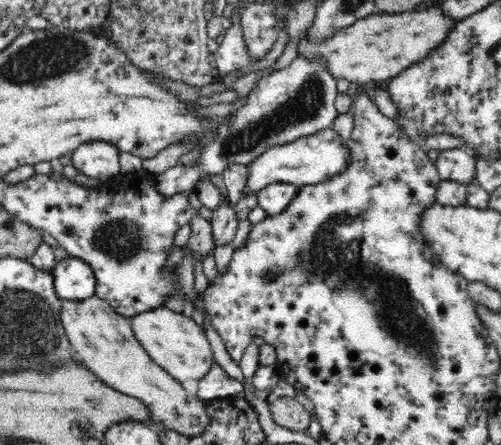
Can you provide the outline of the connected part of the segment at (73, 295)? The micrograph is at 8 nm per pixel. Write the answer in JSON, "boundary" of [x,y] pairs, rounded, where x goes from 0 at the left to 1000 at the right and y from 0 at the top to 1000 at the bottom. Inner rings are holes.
{"boundary":[[[134,578],[104,604],[112,663],[124,674],[164,676],[190,663],[190,618],[176,591]]]}

